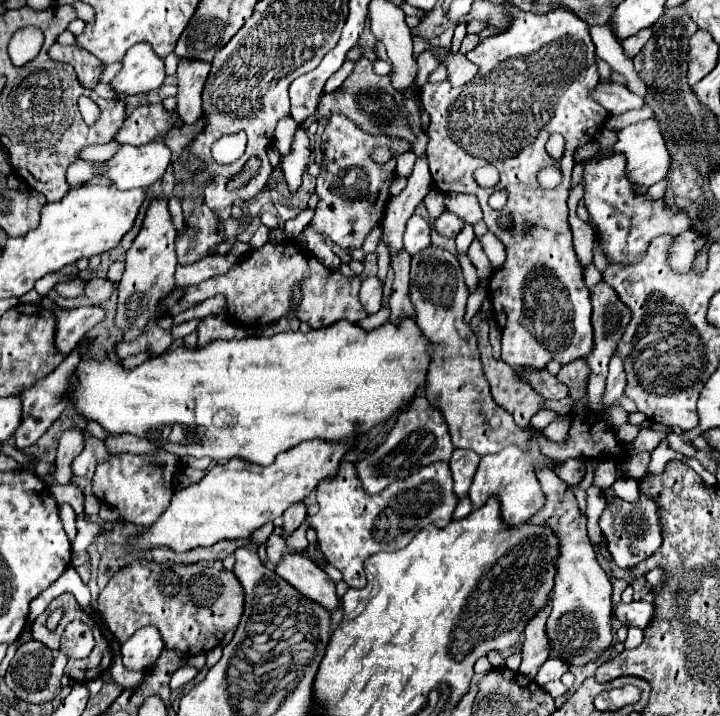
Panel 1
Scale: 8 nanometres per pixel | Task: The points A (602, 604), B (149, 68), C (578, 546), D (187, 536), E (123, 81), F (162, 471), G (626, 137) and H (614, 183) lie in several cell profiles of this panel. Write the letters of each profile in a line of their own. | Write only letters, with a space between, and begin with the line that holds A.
A C
B E
D
F
G
H

